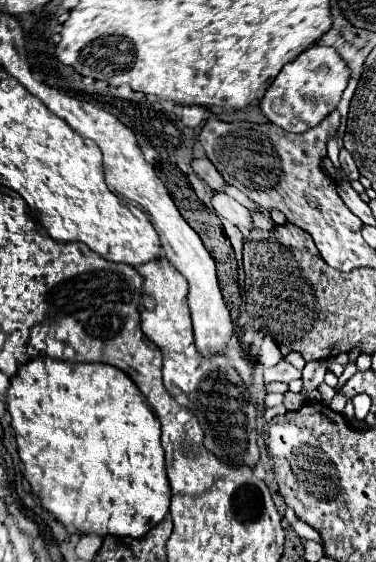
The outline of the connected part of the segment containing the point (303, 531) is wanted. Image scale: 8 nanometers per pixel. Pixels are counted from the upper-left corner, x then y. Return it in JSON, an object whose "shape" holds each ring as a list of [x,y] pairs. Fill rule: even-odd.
{"shape":[[[286,511],[286,519],[290,521],[292,529],[294,529],[302,539],[314,539],[314,541],[318,541],[318,531],[314,531],[314,529],[308,527],[306,523],[302,523],[292,511]]]}

